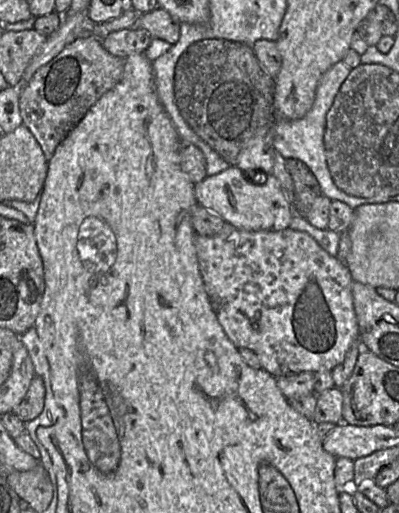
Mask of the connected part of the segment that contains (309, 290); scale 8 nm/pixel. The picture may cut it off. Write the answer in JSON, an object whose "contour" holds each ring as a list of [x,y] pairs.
{"contour":[[[225,223],[224,227],[213,236],[196,235],[195,247],[206,293],[211,306],[217,316],[218,322],[225,334],[237,349],[247,348],[252,350],[258,357],[263,370],[270,373],[276,379],[281,375],[318,372],[321,370],[331,371],[343,362],[351,345],[359,339],[359,329],[353,306],[352,286],[353,279],[348,266],[336,256],[325,251],[311,236],[305,232],[292,230],[289,227],[281,231],[249,232]]]}

